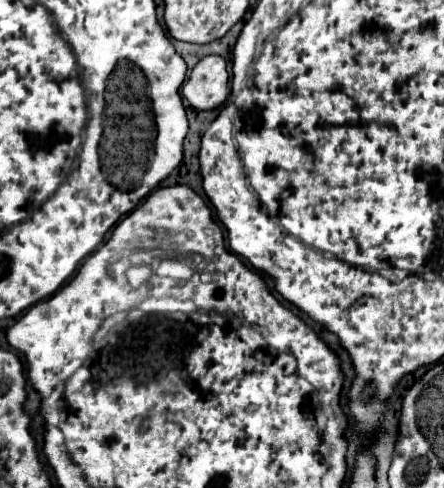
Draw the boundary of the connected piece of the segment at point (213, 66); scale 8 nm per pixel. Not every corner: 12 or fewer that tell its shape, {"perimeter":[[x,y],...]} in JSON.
{"perimeter":[[200,59],[182,93],[194,109],[230,95],[226,59]]}

